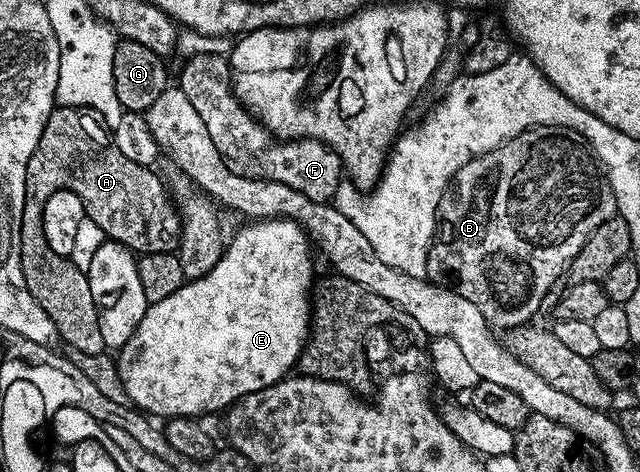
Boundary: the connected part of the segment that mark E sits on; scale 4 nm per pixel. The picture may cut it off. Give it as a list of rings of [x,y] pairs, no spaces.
[[[255,219],[236,235],[226,242],[221,259],[209,275],[201,275],[201,279],[187,281],[180,289],[173,291],[169,299],[152,301],[148,304],[141,323],[137,323],[137,331],[118,350],[117,362],[120,371],[121,383],[124,384],[125,395],[134,408],[150,415],[152,418],[170,419],[173,417],[202,418],[202,413],[215,413],[226,410],[240,401],[245,395],[253,391],[261,391],[273,383],[283,380],[298,366],[299,357],[303,354],[303,347],[307,343],[311,328],[311,296],[313,293],[313,280],[315,269],[311,266],[310,253],[313,245],[303,228],[296,221],[282,219]]]

